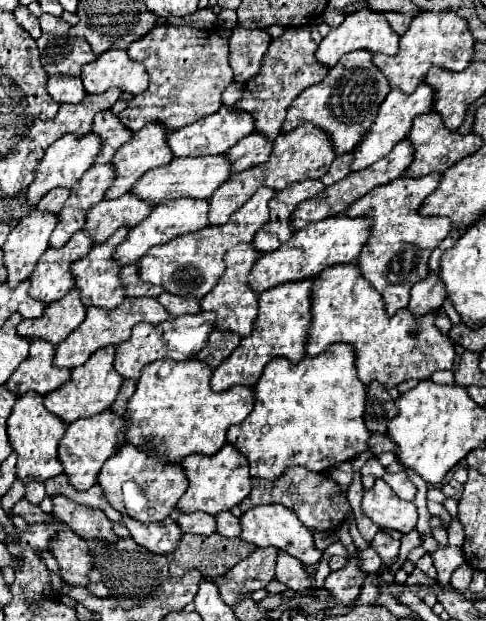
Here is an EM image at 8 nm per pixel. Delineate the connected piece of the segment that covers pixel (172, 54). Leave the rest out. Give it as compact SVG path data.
M161 24L149 30L145 38L139 38L129 46L129 56L137 62L141 62L147 68L149 74L149 88L143 94L137 94L129 100L127 108L119 114L119 120L125 128L131 132L141 130L149 122L161 122L169 132L179 130L191 122L197 122L199 118L205 118L209 114L215 114L221 108L221 92L233 82L233 70L229 70L229 42L221 38L215 30L199 30L191 26L169 26Z

